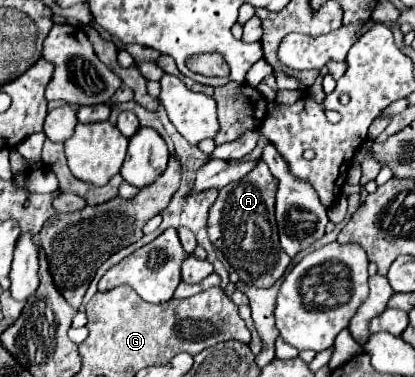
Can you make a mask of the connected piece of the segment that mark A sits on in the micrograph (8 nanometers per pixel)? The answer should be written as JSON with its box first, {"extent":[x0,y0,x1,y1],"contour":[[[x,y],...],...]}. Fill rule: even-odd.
{"extent":[207,161,291,287],"contour":[[[259,161],[249,175],[237,183],[223,187],[213,209],[209,211],[207,231],[211,243],[223,251],[225,259],[237,271],[239,279],[253,287],[273,285],[291,263],[289,255],[279,245],[275,223],[275,191],[277,183],[273,181],[269,167],[265,161]]]}

